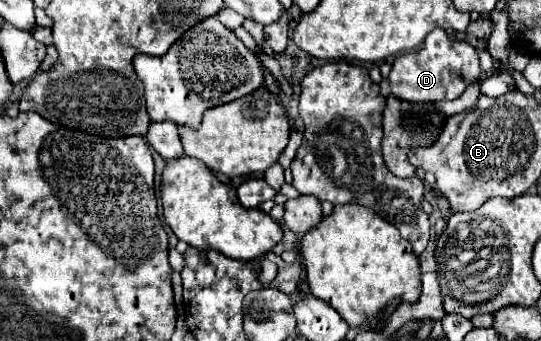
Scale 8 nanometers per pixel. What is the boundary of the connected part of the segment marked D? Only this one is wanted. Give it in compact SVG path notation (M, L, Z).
M435 29L425 39L425 47L415 53L399 55L389 73L391 95L409 101L409 103L427 103L427 101L443 101L457 99L465 87L479 77L479 55L473 45L467 41L451 41L443 29Z

